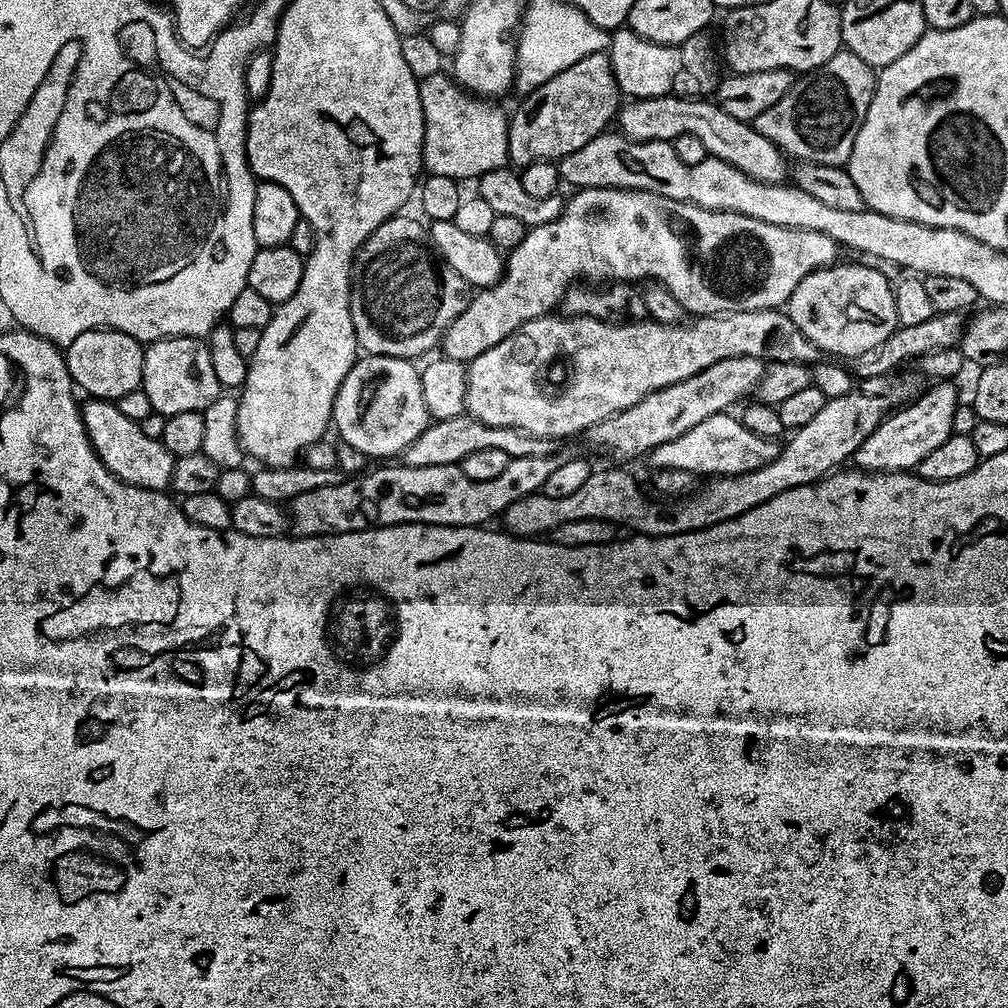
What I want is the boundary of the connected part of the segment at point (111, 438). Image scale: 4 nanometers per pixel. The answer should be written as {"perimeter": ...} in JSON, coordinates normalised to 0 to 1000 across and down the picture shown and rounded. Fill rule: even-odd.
{"perimeter":[[[84,396],[81,401],[83,426],[97,450],[97,454],[115,471],[115,475],[138,484],[163,486],[171,479],[172,453],[158,437],[150,437],[141,431],[134,421],[110,397]]]}

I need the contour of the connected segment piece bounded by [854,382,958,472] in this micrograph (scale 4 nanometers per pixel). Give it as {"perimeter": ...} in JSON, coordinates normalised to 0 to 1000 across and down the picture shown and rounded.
{"perimeter":[[[929,379],[904,399],[888,406],[877,414],[877,418],[851,442],[847,460],[855,468],[899,468],[907,466],[919,450],[924,450],[930,442],[935,442],[945,430],[943,420],[950,400],[947,380]]]}

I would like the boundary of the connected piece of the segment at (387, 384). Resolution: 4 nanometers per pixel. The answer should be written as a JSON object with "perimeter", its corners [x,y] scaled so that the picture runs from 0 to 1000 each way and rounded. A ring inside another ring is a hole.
{"perimeter":[[[358,352],[343,371],[329,400],[329,421],[337,428],[336,436],[366,454],[396,453],[423,427],[427,414],[423,395],[419,395],[417,365],[399,353]]]}

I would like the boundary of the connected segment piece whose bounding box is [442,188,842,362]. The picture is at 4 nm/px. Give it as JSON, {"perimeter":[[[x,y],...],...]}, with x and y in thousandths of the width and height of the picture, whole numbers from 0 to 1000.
{"perimeter":[[[577,187],[566,192],[568,194],[563,195],[560,207],[556,209],[554,216],[550,216],[550,220],[542,220],[533,226],[525,226],[522,236],[518,236],[518,240],[514,240],[514,244],[509,250],[503,251],[500,272],[495,280],[485,286],[475,287],[465,297],[462,308],[458,308],[458,312],[454,312],[454,315],[450,315],[450,319],[441,327],[438,338],[439,352],[443,356],[467,359],[470,355],[482,351],[482,347],[494,343],[494,339],[501,337],[507,329],[514,327],[522,319],[535,313],[545,313],[555,303],[564,286],[572,280],[593,280],[589,278],[605,278],[604,280],[643,278],[639,280],[650,280],[660,286],[669,296],[673,296],[673,300],[677,300],[680,311],[693,315],[695,313],[711,313],[717,310],[777,307],[782,301],[784,292],[788,292],[792,280],[796,280],[796,276],[800,276],[800,272],[810,270],[813,266],[824,266],[834,257],[833,253],[835,253],[835,247],[827,240],[827,236],[819,236],[819,232],[812,232],[808,228],[788,228],[776,224],[764,224],[764,220],[752,220],[752,216],[740,216],[740,212],[700,208],[676,198],[654,194],[648,190],[638,190],[628,187]]]}

